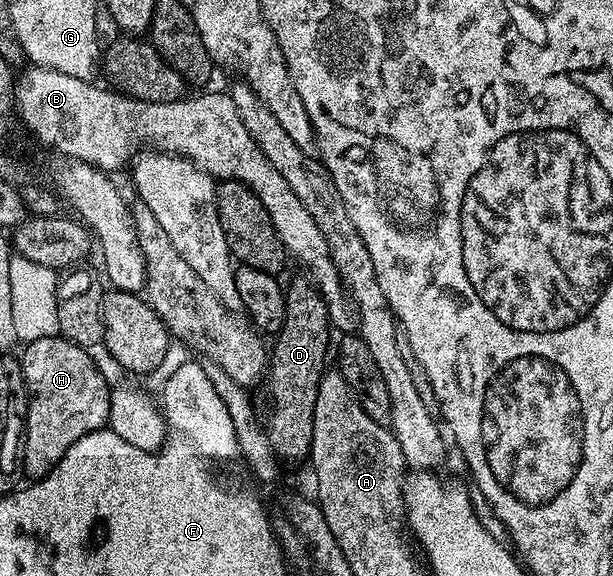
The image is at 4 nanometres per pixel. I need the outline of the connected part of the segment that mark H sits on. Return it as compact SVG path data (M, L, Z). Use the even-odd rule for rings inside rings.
M57 334L46 338L38 338L34 342L24 344L22 350L24 350L24 353L19 353L18 359L28 387L28 417L24 420L24 439L22 441L22 472L25 477L39 478L48 474L49 470L62 458L62 454L66 454L66 450L70 450L70 446L74 446L74 442L78 442L78 438L86 438L86 434L99 432L107 425L111 404L110 383L108 384L107 378L100 373L100 368L96 365L95 358L92 357L93 353L87 348L70 342L62 335Z

